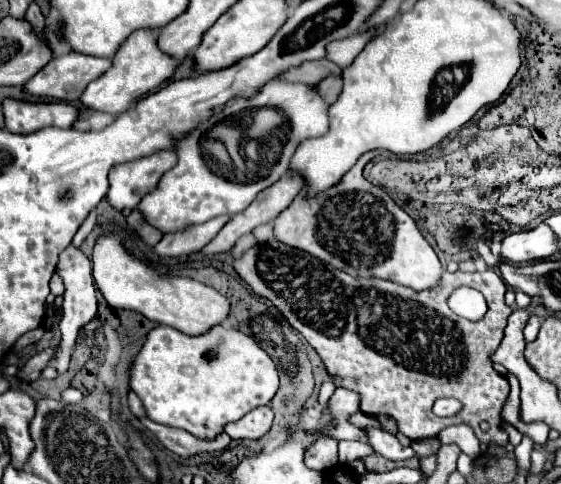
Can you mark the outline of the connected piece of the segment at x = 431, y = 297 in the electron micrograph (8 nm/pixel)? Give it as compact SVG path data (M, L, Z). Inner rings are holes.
M281 242L257 244L243 252L233 262L233 266L257 296L271 300L271 304L283 312L289 324L305 336L305 340L325 362L329 374L339 376L341 386L361 394L361 410L365 414L385 414L393 418L397 422L397 430L409 440L433 438L443 428L453 424L453 416L439 418L433 414L435 400L457 398L463 404L463 408L459 410L461 420L473 426L477 438L483 444L505 446L509 442L501 418L501 410L509 396L509 382L505 376L495 372L491 354L499 348L503 340L503 330L507 318L511 316L511 308L505 304L505 282L495 270L489 268L475 274L443 272L443 284L439 284L439 288L415 292L411 288L381 278L353 278L347 272L341 272L331 264L323 264L315 256ZM457 286L471 286L485 296L489 310L479 322L469 322L453 314L447 306L447 298Z

